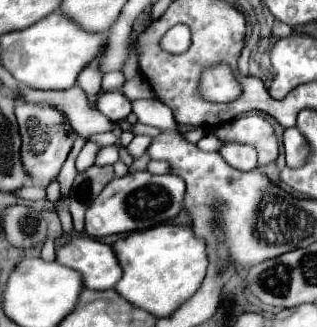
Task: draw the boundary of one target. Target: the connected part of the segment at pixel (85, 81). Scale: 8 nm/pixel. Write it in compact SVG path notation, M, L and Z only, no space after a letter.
M95 58L95 62L91 62L91 66L87 66L87 70L83 70L77 78L77 84L87 92L89 100L95 100L99 88L101 88L101 76L99 74L99 58Z

